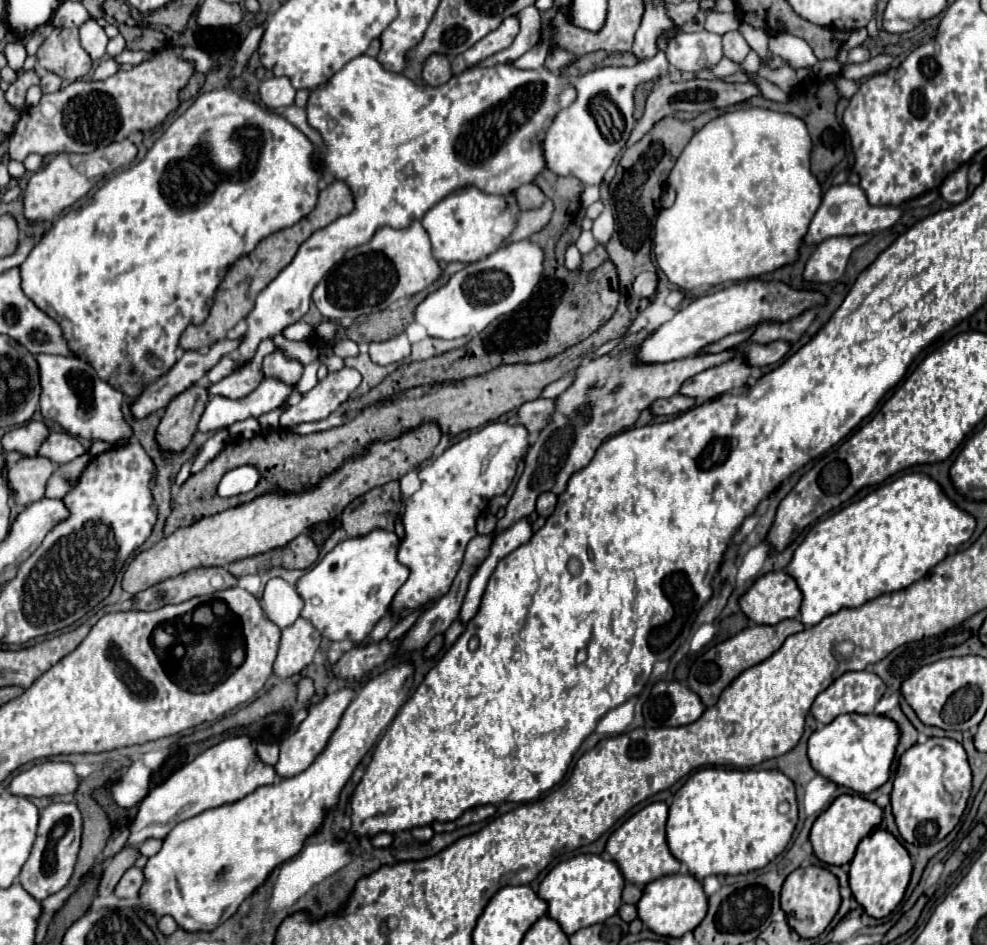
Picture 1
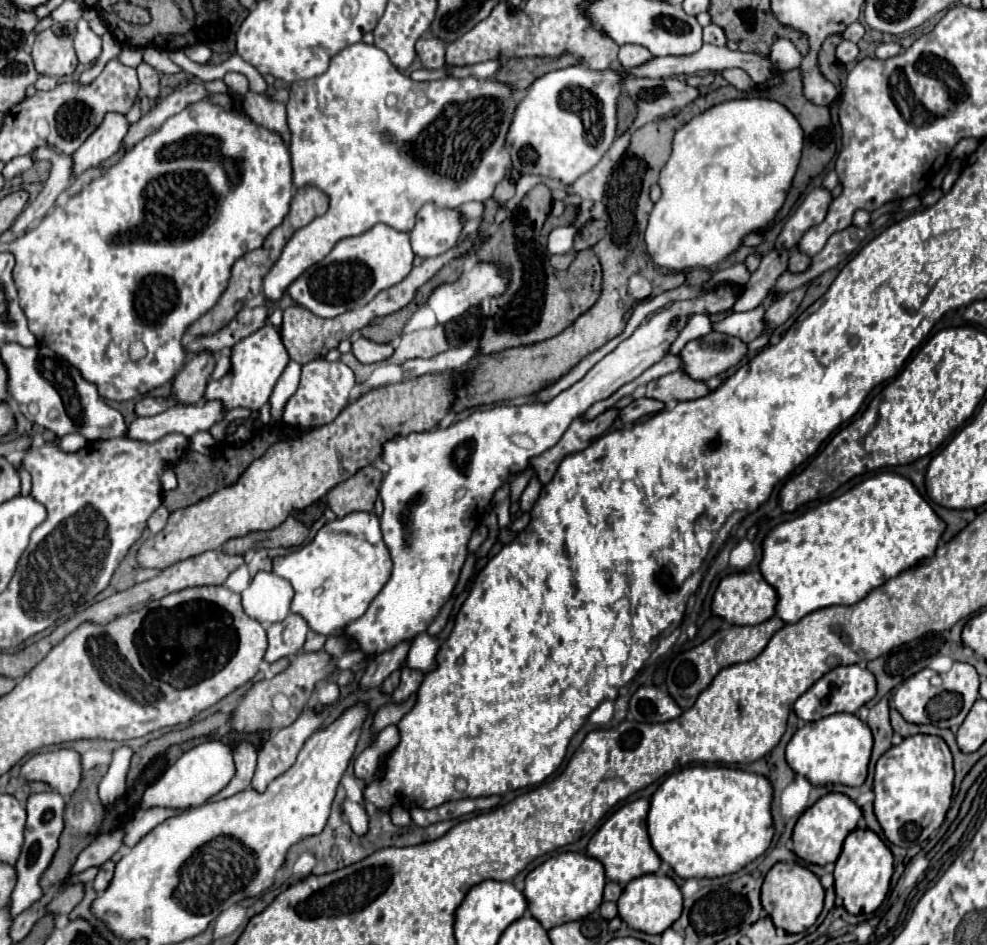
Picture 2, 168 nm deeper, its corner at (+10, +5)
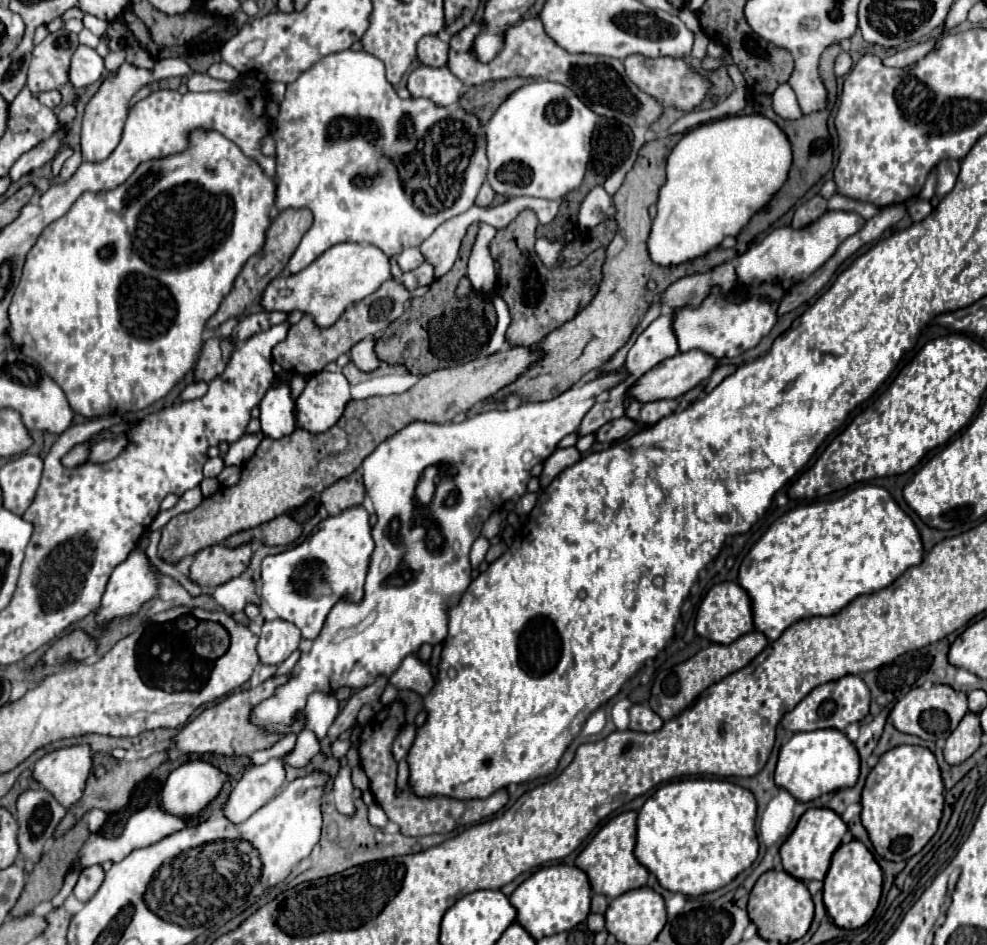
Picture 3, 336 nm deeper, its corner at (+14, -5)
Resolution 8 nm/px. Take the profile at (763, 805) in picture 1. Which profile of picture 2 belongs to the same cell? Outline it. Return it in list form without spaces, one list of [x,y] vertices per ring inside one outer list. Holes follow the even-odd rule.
[[[695,765],[671,773],[651,797],[647,829],[655,853],[683,877],[723,877],[761,857],[773,839],[771,783],[757,773]]]

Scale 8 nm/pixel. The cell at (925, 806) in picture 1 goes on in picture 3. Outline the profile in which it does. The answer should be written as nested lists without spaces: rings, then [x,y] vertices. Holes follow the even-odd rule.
[[[925,747],[889,749],[869,771],[861,799],[861,821],[875,851],[889,861],[905,861],[919,853],[937,833],[943,813],[943,779],[935,755]]]

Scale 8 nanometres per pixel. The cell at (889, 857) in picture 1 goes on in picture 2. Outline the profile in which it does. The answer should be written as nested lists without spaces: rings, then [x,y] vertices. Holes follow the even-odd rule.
[[[855,829],[847,835],[843,851],[835,863],[835,895],[843,901],[847,913],[873,913],[889,891],[893,875],[893,855],[871,829]]]

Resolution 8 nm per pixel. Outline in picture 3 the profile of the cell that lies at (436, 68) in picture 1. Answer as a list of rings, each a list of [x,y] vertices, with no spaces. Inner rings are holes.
[[[423,37],[417,43],[417,59],[427,67],[445,67],[447,65],[449,45],[439,37]]]

